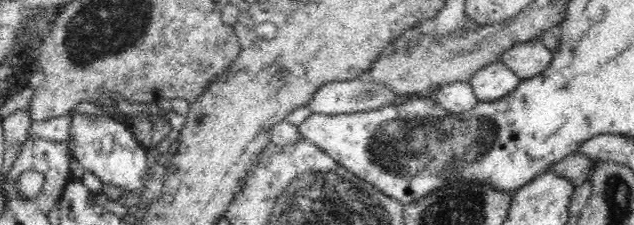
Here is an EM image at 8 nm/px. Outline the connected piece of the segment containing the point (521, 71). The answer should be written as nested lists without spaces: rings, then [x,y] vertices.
[[[539,39],[513,45],[511,49],[499,55],[499,59],[507,68],[513,71],[519,79],[531,79],[541,75],[552,60],[552,51],[547,49]]]

